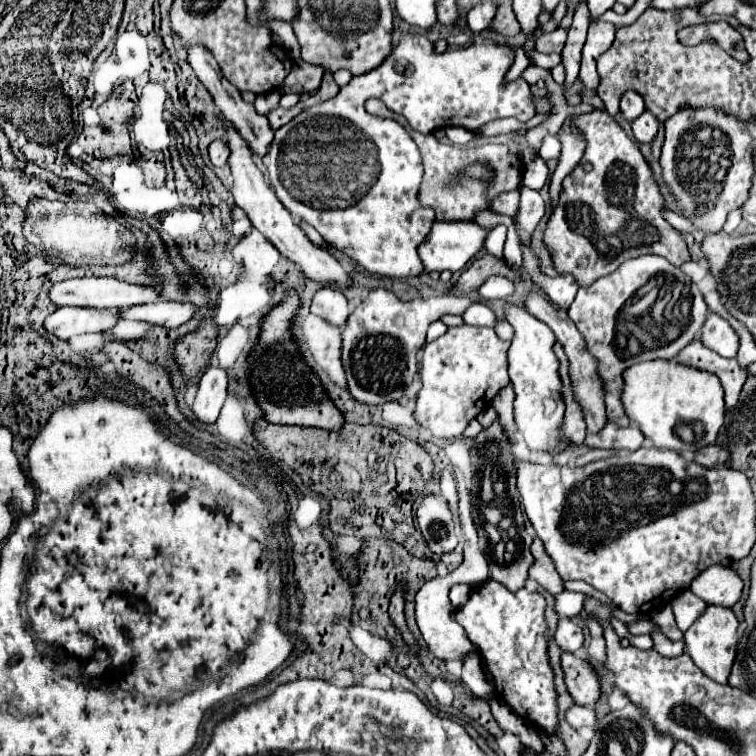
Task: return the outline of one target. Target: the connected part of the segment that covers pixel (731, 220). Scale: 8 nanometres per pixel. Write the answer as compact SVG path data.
M742 207L733 210L727 217L726 223L724 224L724 231L729 235L732 235L736 228L742 221Z

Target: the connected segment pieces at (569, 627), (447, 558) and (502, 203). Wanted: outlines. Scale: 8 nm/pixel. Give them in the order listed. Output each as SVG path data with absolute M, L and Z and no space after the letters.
M562 619L558 623L558 629L556 629L554 639L562 647L562 651L576 653L584 645L584 631L572 619Z
M458 551L444 553L444 555L440 557L440 561L442 561L442 563L446 563L448 571L454 571L454 569L456 569L456 567L462 563L462 553L458 553Z
M516 189L506 191L506 193L496 195L488 203L488 209L492 209L492 213L498 213L498 215L514 215L518 209L518 201L520 201L520 193Z

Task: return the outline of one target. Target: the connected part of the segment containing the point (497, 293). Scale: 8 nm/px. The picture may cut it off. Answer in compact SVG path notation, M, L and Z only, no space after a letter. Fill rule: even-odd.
M490 277L476 293L484 299L506 299L514 293L514 283L506 277Z

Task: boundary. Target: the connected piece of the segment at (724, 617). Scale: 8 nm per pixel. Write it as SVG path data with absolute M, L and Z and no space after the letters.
M706 605L704 613L692 623L692 627L684 633L684 643L686 651L690 653L692 661L696 667L706 673L708 679L726 685L728 675L732 669L732 661L736 655L736 643L738 643L738 619L728 607L718 607L718 605Z

